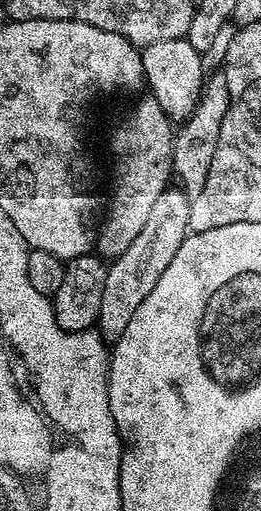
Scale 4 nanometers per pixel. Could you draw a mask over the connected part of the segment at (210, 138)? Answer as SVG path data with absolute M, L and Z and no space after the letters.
M223 70L209 74L204 81L204 88L200 90L200 99L196 103L194 113L189 119L179 124L172 140L172 169L175 178L181 179L183 190L189 196L195 197L206 185L206 173L210 173L210 161L214 161L214 149L218 149L218 133L222 129L222 117L226 117L226 109L230 109L230 85L226 85L226 77Z

